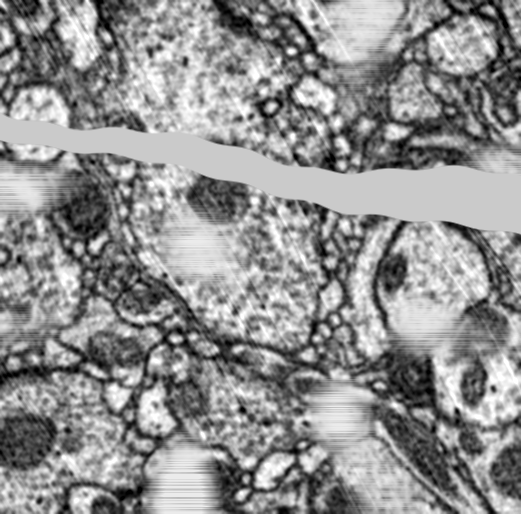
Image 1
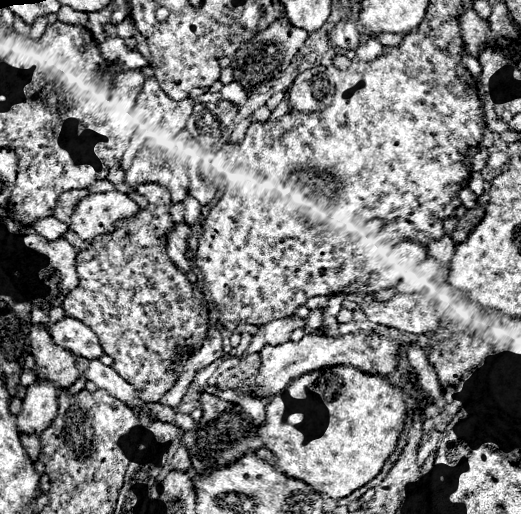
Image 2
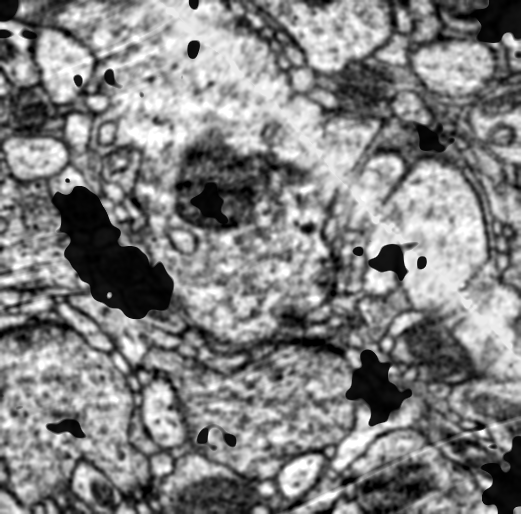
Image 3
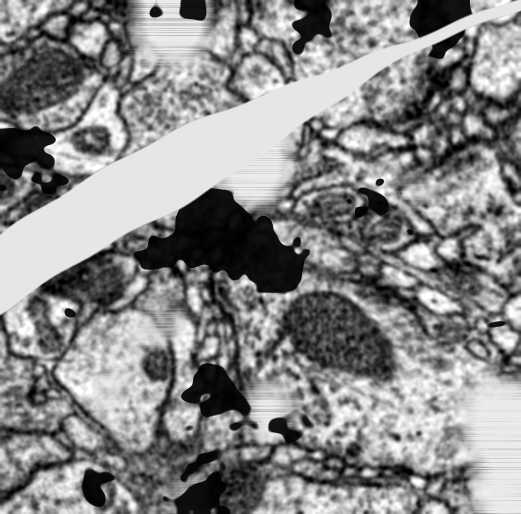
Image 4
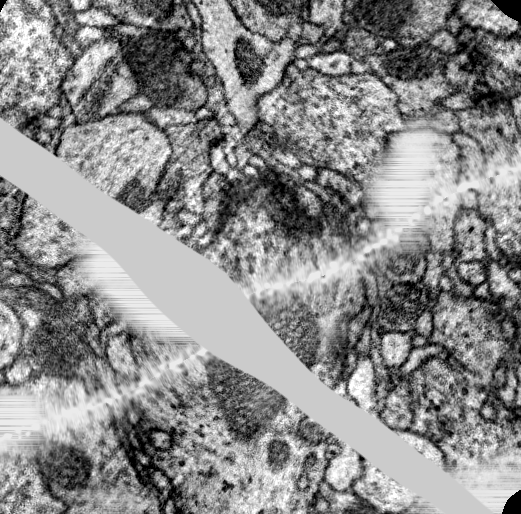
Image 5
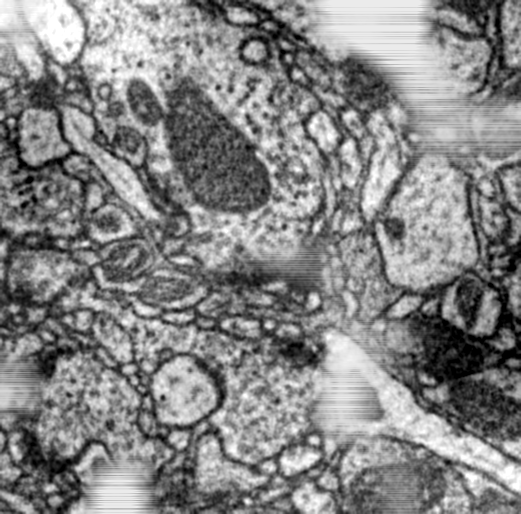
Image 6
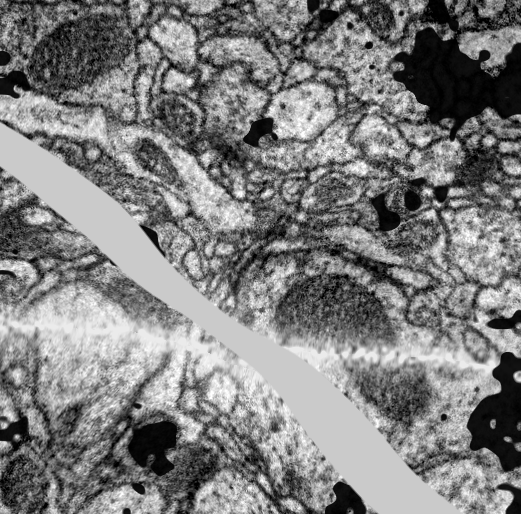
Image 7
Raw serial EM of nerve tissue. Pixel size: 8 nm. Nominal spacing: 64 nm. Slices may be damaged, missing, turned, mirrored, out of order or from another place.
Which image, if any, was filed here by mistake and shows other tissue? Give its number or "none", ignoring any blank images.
none

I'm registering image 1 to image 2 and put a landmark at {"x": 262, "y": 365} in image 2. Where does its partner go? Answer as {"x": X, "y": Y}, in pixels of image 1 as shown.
{"x": 354, "y": 322}

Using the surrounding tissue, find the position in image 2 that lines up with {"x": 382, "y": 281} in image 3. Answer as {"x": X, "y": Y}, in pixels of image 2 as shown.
{"x": 281, "y": 367}

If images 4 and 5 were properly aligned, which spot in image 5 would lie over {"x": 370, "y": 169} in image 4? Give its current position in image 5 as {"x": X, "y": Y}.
{"x": 452, "y": 262}

